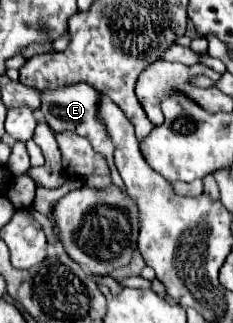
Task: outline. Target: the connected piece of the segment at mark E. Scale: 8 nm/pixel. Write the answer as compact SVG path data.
M78 83L78 85L68 85L68 87L60 87L56 91L42 91L42 115L46 119L46 123L56 131L74 131L86 139L90 139L92 147L102 153L106 157L108 163L114 161L114 143L110 141L106 127L102 121L98 121L98 105L102 101L102 95L86 85L86 83Z

